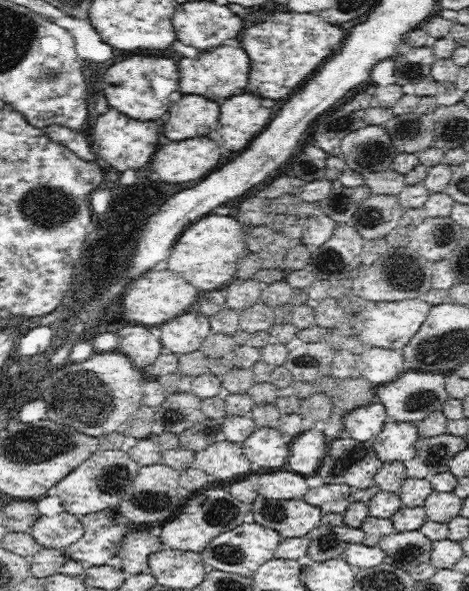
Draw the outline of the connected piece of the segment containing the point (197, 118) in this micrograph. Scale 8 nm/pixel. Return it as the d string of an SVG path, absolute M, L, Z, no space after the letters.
M183 95L169 109L169 121L165 123L165 135L171 141L183 141L189 137L203 137L217 129L219 105L199 95Z

